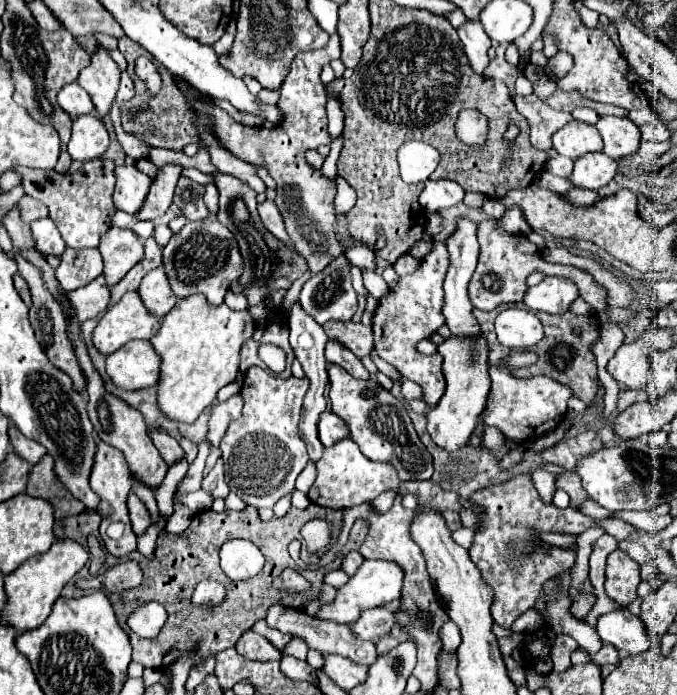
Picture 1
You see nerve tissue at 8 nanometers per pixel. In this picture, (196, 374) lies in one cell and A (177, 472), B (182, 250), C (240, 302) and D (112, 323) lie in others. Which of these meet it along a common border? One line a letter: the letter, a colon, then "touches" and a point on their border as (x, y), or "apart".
A: apart
B: touches (204, 298)
C: touches (232, 308)
D: touches (157, 329)

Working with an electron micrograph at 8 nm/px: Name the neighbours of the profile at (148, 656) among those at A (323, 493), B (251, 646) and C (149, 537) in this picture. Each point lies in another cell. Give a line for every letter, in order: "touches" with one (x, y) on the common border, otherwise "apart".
A: touches (322, 506)
B: touches (240, 636)
C: touches (153, 551)

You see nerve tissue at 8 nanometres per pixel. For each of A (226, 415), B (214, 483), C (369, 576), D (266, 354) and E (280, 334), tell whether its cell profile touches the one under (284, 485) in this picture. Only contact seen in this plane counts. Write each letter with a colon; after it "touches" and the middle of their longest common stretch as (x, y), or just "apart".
A: touches (235, 419)
B: touches (224, 474)
C: apart
D: touches (271, 373)
E: touches (285, 378)

